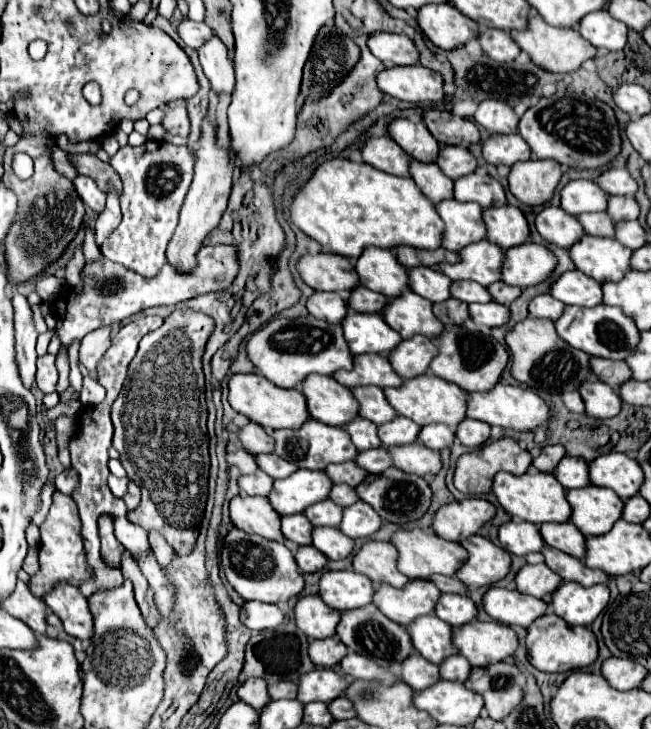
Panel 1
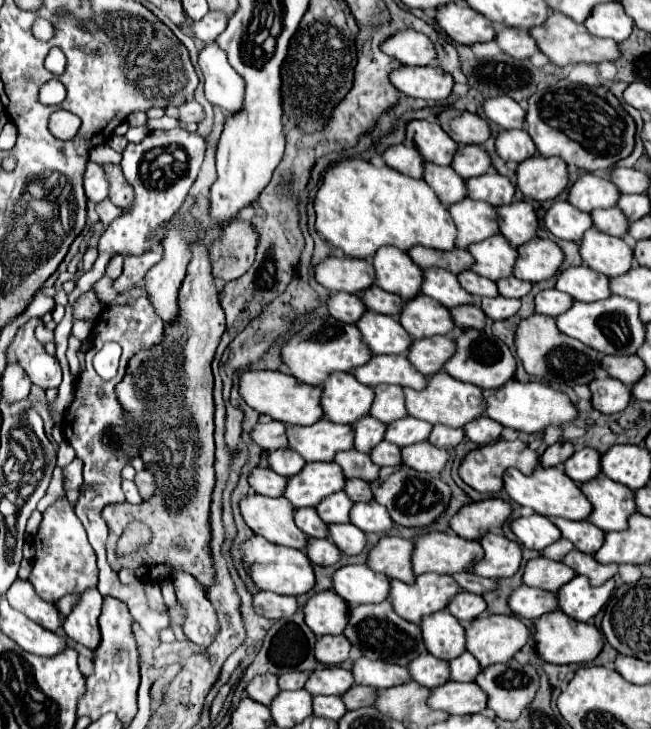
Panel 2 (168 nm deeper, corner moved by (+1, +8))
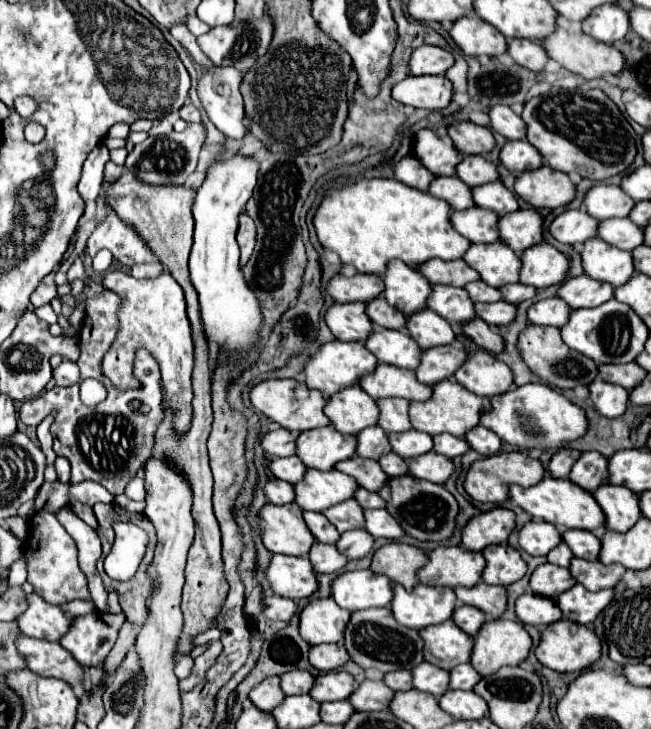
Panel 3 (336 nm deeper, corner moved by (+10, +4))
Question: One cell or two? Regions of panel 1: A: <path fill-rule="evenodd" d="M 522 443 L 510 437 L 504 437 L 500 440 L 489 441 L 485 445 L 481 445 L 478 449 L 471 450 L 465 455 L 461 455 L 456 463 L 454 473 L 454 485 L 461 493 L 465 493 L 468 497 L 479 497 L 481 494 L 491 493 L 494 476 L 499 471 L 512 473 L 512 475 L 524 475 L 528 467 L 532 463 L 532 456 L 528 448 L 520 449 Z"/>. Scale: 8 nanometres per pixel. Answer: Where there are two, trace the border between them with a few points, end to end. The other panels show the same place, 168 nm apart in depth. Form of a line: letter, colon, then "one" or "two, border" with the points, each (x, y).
A: one

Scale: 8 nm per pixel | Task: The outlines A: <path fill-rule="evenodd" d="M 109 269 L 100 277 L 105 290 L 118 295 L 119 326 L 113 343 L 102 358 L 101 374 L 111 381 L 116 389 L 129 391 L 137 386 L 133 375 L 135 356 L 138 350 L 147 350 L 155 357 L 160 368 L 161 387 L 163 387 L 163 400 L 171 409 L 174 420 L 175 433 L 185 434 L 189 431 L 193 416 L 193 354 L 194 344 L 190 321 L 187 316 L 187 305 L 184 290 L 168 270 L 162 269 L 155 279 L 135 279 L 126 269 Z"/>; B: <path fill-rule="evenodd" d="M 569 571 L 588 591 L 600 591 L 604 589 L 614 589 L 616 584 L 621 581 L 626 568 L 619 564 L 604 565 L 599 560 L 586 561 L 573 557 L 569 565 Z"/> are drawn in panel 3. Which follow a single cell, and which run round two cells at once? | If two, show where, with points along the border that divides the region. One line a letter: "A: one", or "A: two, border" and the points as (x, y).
A: one
B: one

